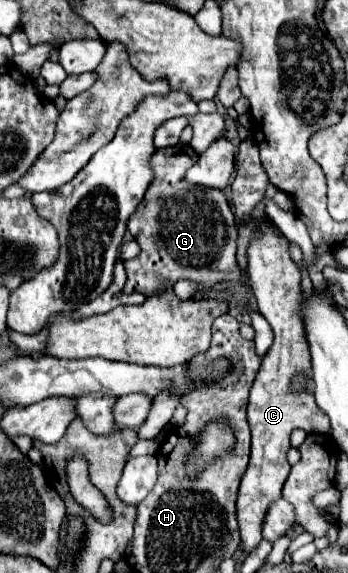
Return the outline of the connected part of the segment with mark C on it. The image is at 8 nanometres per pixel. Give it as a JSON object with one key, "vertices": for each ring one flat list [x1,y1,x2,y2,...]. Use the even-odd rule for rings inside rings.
{"vertices":[[263,227,261,235,251,241,251,247,247,249,247,257,249,257,247,273,253,285,257,309,269,321,275,333,275,341,267,351,267,355,263,357,257,379,251,387,249,407,247,407,247,423,251,429,251,461,241,479,239,497,237,497,237,523,241,535,239,547,245,557,249,557,253,549,257,549,257,545,263,541,261,531,263,531,263,519,267,515,269,505,281,499,281,489,291,469,291,465,285,459,291,431,295,427,301,427,305,431,329,433,329,419,317,407,313,393,291,391,291,377,297,371,311,369,311,359,309,359,309,347,305,337,305,323,301,315,301,303,303,303,301,275,297,265,289,257,289,241,281,237,277,231,273,231,271,227]]}

